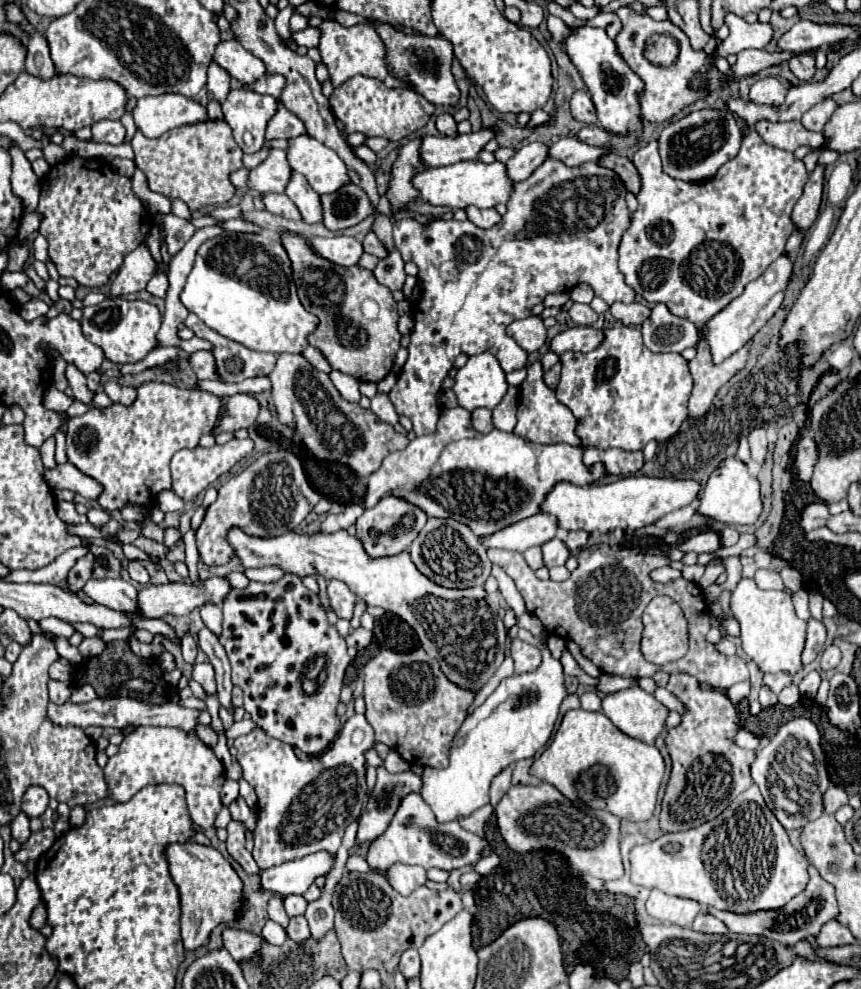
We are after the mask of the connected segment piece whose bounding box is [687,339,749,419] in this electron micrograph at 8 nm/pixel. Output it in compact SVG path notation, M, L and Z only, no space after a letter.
M703 339L699 341L699 345L697 345L697 357L693 361L689 361L689 373L693 377L693 391L691 391L691 397L689 397L689 403L687 403L687 413L689 413L691 419L703 417L703 413L707 413L707 409L711 407L711 401L713 401L715 393L739 369L743 369L743 365L747 361L747 351L749 351L749 345L745 345L737 353L733 353L723 363L713 365L707 343Z

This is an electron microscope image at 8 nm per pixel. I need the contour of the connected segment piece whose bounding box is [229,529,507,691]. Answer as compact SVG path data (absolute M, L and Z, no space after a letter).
M231 529L229 543L245 567L277 565L283 571L295 573L299 577L321 573L325 579L345 581L359 599L367 601L367 605L383 607L407 621L419 635L423 649L435 657L443 673L461 687L477 691L489 681L489 677L505 659L503 649L507 633L503 619L497 615L497 607L489 605L485 589L439 587L417 571L407 551L395 557L371 559L365 553L361 541L347 535L347 531L337 531L331 535L317 531L311 537L289 531L281 537L255 539L245 535L241 529Z

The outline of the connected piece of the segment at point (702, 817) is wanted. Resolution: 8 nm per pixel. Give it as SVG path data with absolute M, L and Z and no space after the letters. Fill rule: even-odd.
M671 675L667 689L687 705L681 725L671 729L665 739L673 769L663 797L661 829L663 833L673 833L699 827L701 823L721 815L725 807L753 783L749 765L753 763L755 753L733 745L731 739L739 731L739 717L725 693L717 689L701 689L697 679L691 675ZM697 777L699 791L687 791L689 785L697 783L693 781Z

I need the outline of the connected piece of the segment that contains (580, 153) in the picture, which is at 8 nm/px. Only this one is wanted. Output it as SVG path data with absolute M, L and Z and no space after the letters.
M567 137L567 139L559 139L555 145L551 145L547 151L547 157L555 159L555 161L563 161L567 167L575 167L575 165L583 165L587 161L599 161L599 157L605 155L607 151L609 149L593 147L593 145L577 141L575 137Z

